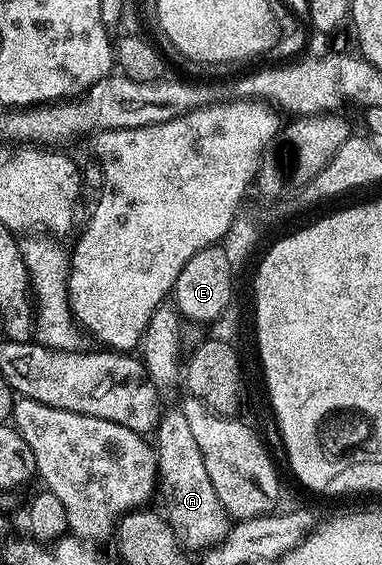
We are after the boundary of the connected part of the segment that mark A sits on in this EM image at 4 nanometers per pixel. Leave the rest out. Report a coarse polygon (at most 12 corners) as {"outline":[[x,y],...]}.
{"outline":[[181,407],[152,433],[164,515],[187,549],[213,548],[232,517],[216,498]]}

